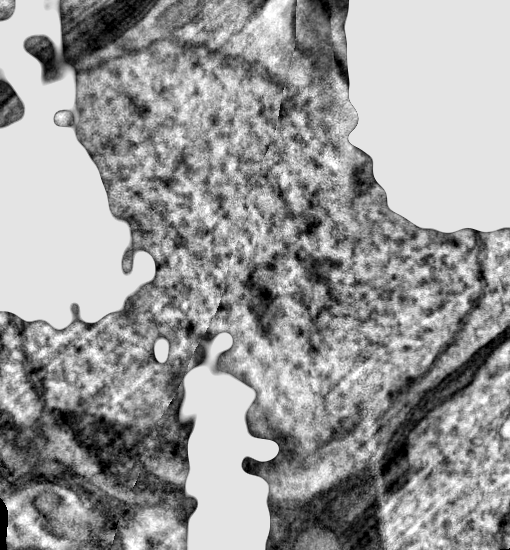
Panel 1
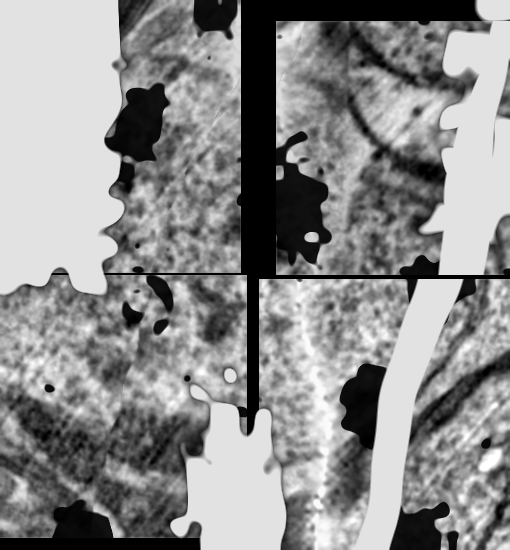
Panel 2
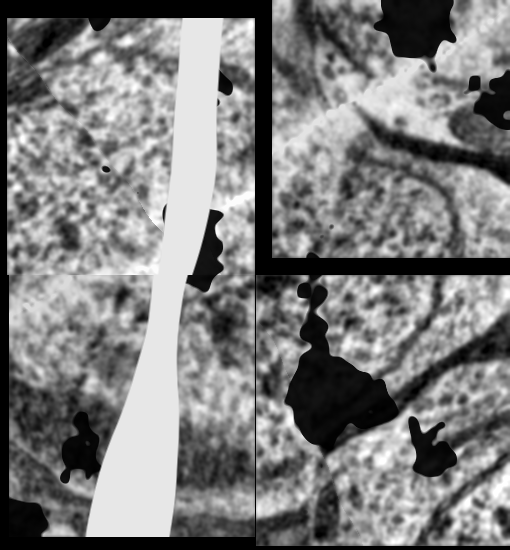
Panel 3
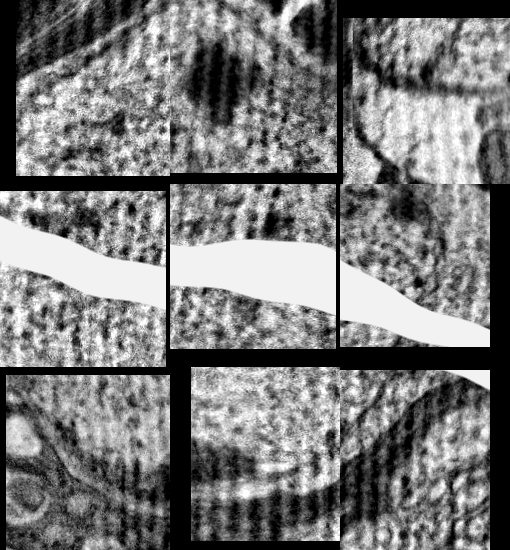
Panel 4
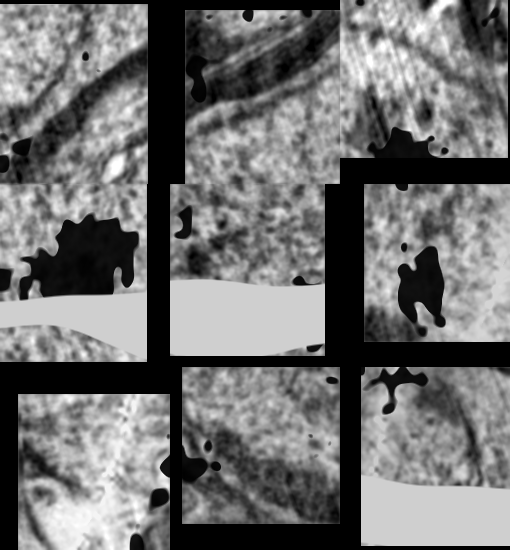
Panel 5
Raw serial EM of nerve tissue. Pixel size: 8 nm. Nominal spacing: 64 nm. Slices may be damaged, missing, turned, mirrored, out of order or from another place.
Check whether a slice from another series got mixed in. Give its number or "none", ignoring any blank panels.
none

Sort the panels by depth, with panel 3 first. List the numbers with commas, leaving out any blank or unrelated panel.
3, 1, 2, 5, 4

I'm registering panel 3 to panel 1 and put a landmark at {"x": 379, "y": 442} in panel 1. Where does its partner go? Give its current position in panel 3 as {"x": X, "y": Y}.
{"x": 316, "y": 488}

